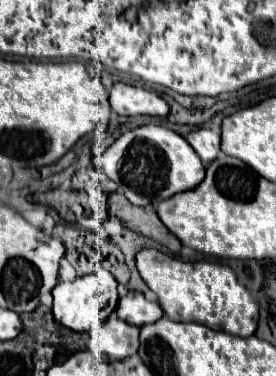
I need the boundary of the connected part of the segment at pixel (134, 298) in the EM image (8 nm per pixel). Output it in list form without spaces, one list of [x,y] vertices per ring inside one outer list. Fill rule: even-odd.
[[[131,290],[131,292],[127,292],[127,296],[119,298],[115,312],[121,320],[125,320],[127,324],[133,324],[133,326],[151,324],[163,316],[161,306],[153,300],[147,300],[145,294],[137,292],[137,290]]]

